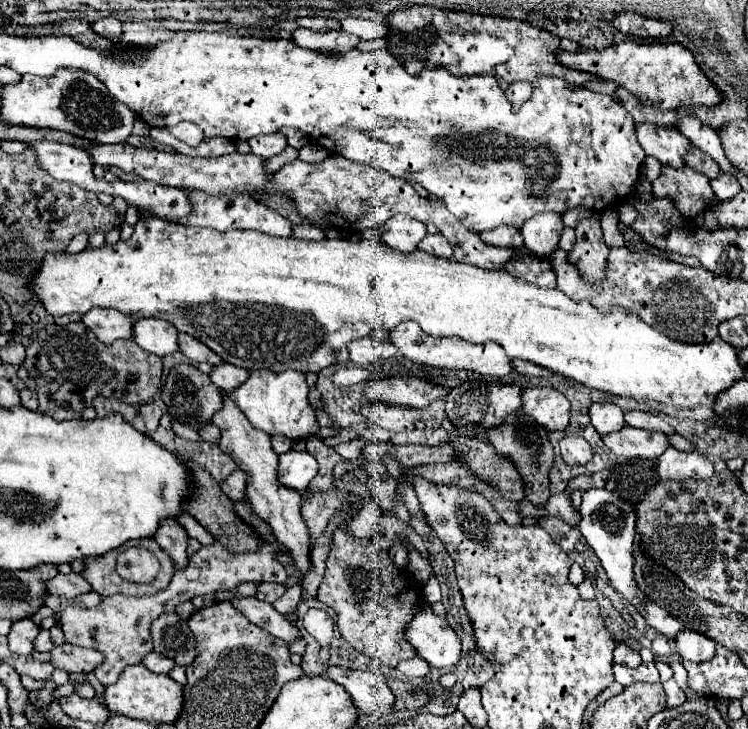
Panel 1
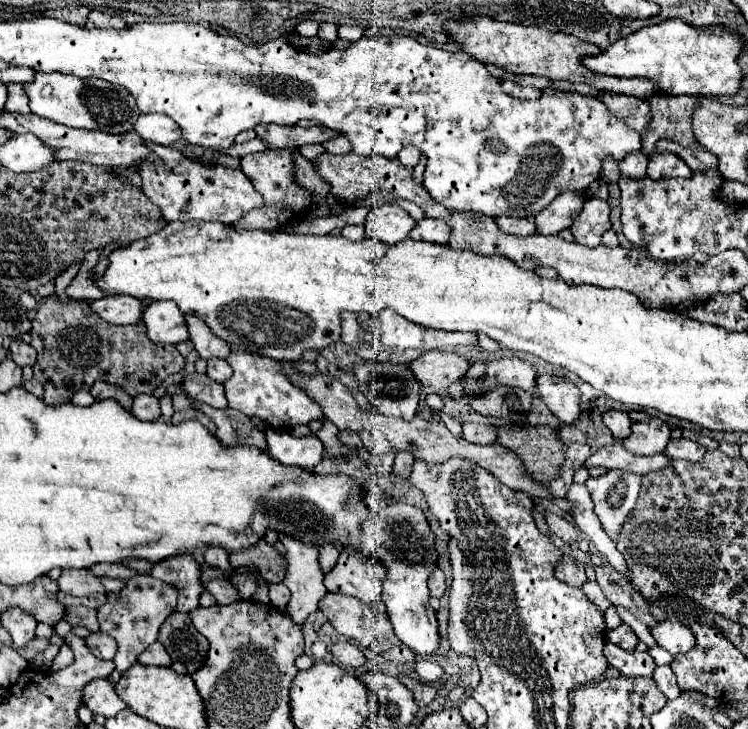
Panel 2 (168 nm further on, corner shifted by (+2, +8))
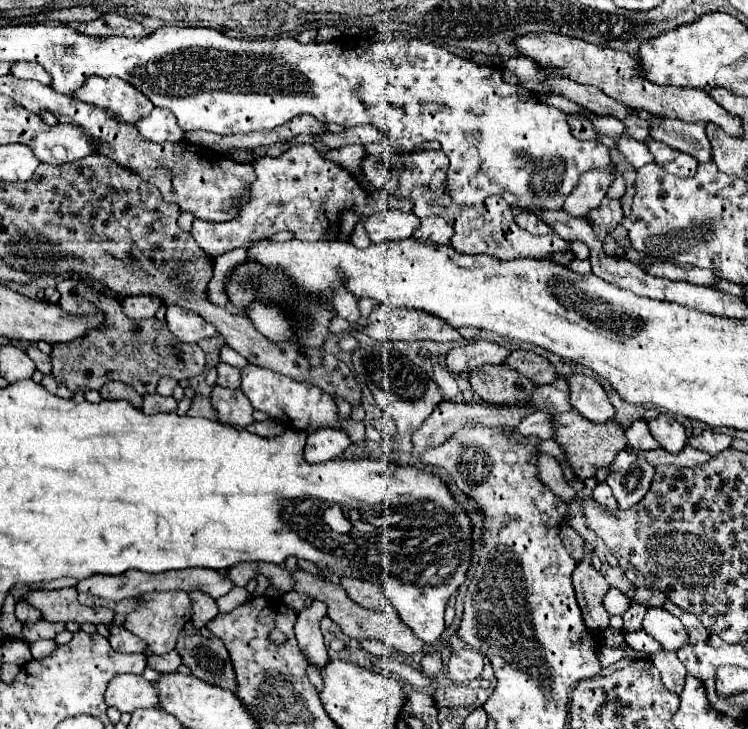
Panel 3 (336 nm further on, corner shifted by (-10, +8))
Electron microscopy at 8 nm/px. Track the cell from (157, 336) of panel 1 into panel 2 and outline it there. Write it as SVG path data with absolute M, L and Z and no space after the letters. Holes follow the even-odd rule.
M152 302L142 316L152 342L180 344L188 340L188 326L176 302Z

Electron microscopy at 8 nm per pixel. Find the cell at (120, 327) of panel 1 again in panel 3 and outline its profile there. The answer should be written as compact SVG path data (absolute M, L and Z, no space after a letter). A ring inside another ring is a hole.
M126 296L122 300L122 310L132 320L152 318L160 306L162 306L162 300L152 296Z

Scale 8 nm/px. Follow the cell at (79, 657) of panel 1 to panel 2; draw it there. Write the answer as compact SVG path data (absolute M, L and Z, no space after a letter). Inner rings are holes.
M92 632L86 638L86 642L88 642L88 648L92 650L92 654L96 654L98 658L104 658L104 660L112 660L118 650L116 640L104 632Z

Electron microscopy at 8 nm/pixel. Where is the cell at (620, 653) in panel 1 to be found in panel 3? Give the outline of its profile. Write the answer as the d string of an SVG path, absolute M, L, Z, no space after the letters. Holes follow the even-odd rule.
M630 602L630 610L622 616L624 618L624 632L638 632L642 630L642 618L646 614L646 606L640 602Z

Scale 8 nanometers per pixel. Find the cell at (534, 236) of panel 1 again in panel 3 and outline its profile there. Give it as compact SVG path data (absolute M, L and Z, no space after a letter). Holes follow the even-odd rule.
M590 170L580 176L578 186L570 192L570 196L564 202L564 212L584 218L590 210L600 206L602 198L606 196L608 186L614 180L614 170Z

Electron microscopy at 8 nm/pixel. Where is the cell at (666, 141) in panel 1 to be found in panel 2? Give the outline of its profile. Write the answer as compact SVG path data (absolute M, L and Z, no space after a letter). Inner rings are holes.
M602 94L600 100L618 120L626 122L636 132L644 130L644 122L648 122L648 104L644 100L622 94Z

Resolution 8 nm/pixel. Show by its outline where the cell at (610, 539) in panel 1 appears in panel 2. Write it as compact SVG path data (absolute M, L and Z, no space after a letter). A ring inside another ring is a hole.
M608 470L602 476L590 476L586 486L594 500L594 512L600 518L606 534L616 540L620 524L628 518L640 492L640 474L624 470Z

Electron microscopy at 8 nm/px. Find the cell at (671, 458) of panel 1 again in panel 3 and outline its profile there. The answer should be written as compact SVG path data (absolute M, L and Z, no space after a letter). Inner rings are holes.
M704 430L702 434L688 438L688 446L696 448L696 450L702 450L706 454L712 454L712 456L730 448L730 442L732 442L730 436L720 434L720 432L712 432L712 430Z

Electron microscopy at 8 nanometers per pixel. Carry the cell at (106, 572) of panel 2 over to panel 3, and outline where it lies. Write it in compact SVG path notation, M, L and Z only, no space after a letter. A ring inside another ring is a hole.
M198 590L188 592L188 594L192 600L192 622L194 622L194 626L202 628L202 626L206 626L208 620L212 620L218 614L216 602L212 598L208 598L208 594L198 592Z

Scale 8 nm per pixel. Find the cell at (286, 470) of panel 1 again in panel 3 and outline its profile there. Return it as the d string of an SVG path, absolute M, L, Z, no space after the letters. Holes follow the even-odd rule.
M320 428L312 434L308 434L306 448L304 448L304 460L308 464L320 464L320 462L336 460L342 456L342 452L348 446L350 446L350 438L344 430Z

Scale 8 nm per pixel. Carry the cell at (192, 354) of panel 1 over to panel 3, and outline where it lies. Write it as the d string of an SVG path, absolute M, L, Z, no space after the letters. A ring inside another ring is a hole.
M226 344L220 348L220 360L226 362L226 364L232 364L232 366L236 366L236 368L244 368L244 366L248 364L236 350L232 350L232 348L226 346Z

